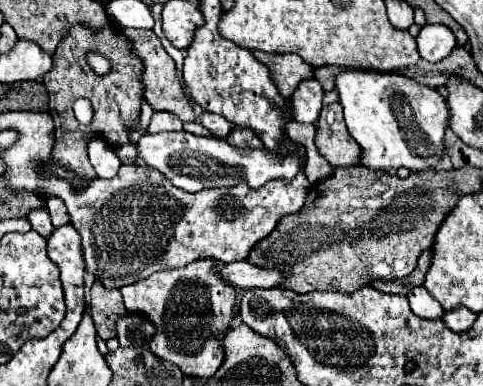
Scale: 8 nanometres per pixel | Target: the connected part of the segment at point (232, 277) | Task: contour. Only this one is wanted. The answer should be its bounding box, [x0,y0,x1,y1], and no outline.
[217,262,285,288]

